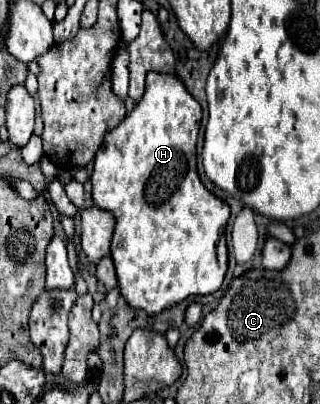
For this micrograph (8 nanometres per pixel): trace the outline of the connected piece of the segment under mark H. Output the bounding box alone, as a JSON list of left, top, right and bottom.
[90,71,230,315]

